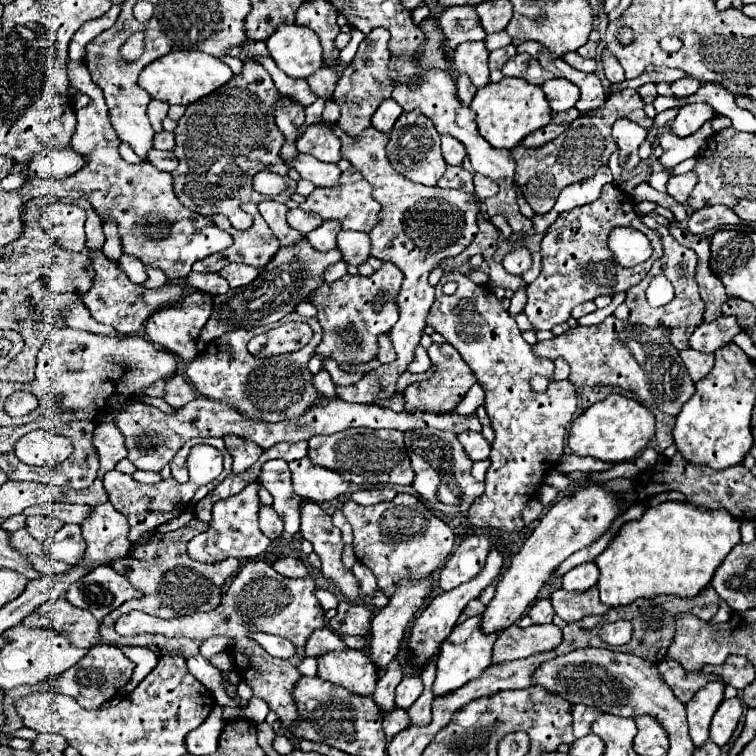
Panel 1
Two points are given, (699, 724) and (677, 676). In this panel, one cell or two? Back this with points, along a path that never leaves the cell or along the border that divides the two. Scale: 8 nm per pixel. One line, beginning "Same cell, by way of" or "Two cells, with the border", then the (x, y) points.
Two cells, with the border (685, 704), (688, 704), (688, 701), (709, 682), (723, 682)

